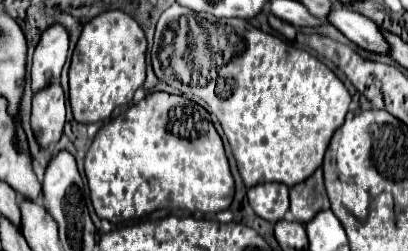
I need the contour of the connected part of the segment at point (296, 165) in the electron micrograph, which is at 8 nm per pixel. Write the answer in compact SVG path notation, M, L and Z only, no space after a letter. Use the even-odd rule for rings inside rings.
M242 18L212 20L212 26L226 26L226 44L222 40L220 52L216 52L216 58L208 66L210 80L186 80L186 76L176 74L172 64L172 88L176 94L198 102L210 114L218 116L246 188L262 182L282 182L286 186L294 186L312 176L314 170L322 166L330 138L348 112L350 94L346 86L310 52L294 48L278 36L258 30Z

